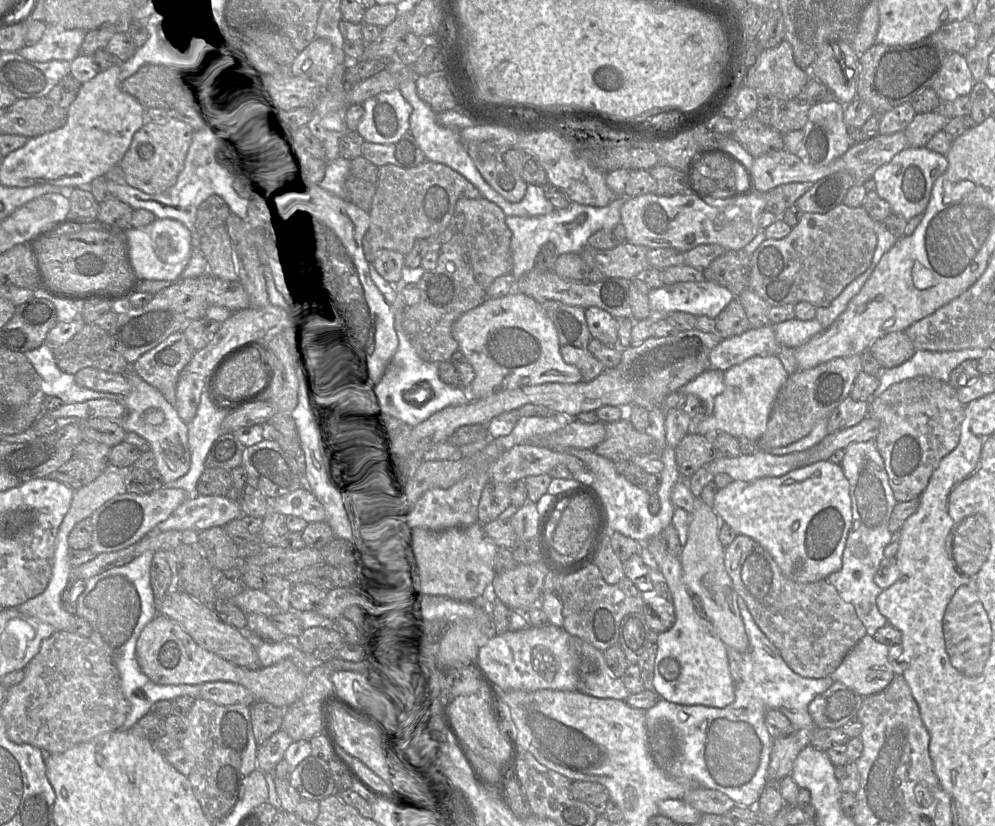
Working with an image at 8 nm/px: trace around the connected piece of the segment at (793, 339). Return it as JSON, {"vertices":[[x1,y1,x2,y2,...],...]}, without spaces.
{"vertices":[[794,318,777,323,774,328,777,341,783,347,791,349,801,346,813,336,823,331,821,323,816,318,808,321]]}

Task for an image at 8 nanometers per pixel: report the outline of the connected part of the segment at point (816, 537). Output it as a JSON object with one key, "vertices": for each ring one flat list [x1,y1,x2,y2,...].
{"vertices":[[821,460,780,477,734,480,719,489,712,508,721,523,730,525,738,535,748,536,764,547,782,573,794,582,817,582,842,568,842,556,852,525,852,507,850,484,840,464]]}

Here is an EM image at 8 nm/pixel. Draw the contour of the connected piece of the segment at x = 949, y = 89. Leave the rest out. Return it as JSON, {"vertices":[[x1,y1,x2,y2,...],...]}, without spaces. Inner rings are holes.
{"vertices":[[951,52,945,58,932,88,942,102,952,102,960,96,970,95,974,85,965,56]]}

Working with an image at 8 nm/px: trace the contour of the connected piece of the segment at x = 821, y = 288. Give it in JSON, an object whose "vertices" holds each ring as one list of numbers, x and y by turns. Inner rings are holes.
{"vertices":[[842,203,824,214,804,213,799,223,791,229,788,236,782,239,766,238,751,255,751,272,748,288,762,298,770,307,797,304,801,301,809,302,816,308,828,306,853,280,869,268,877,245,877,235,875,233,874,223,875,221,863,207,853,208]]}

